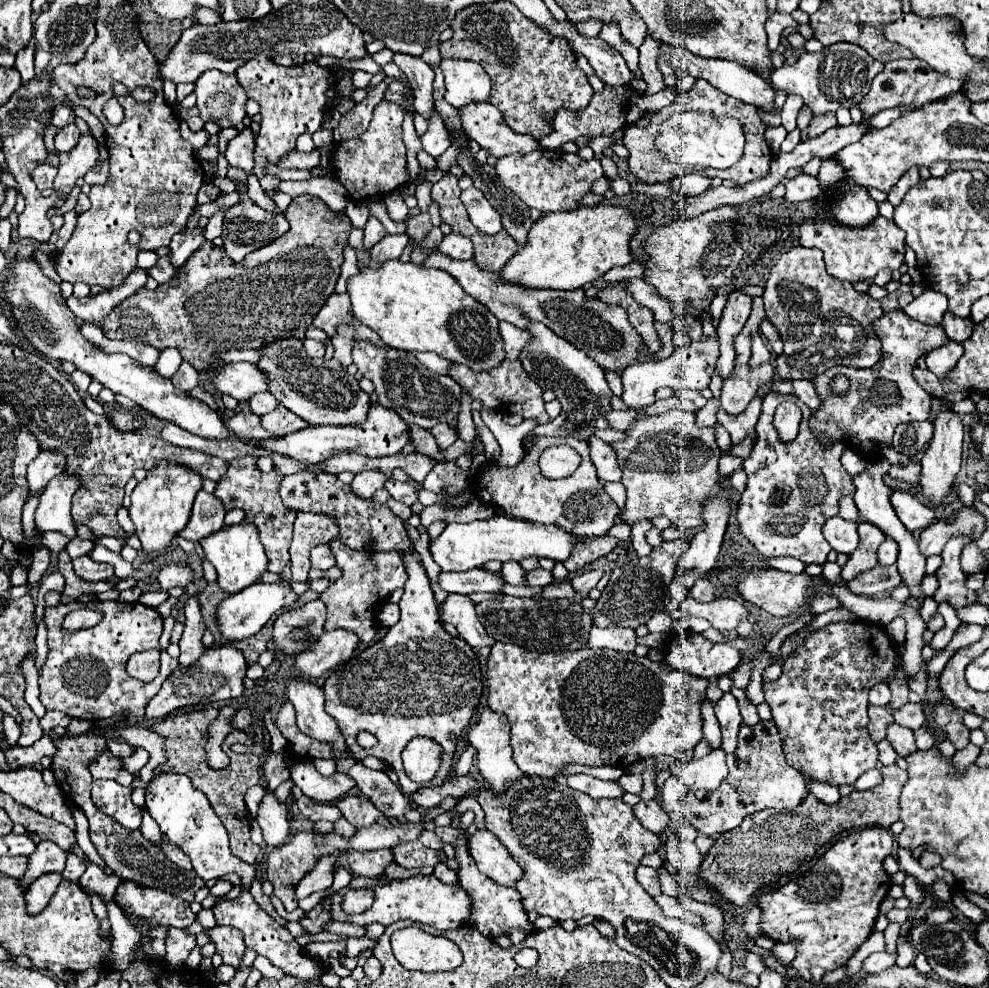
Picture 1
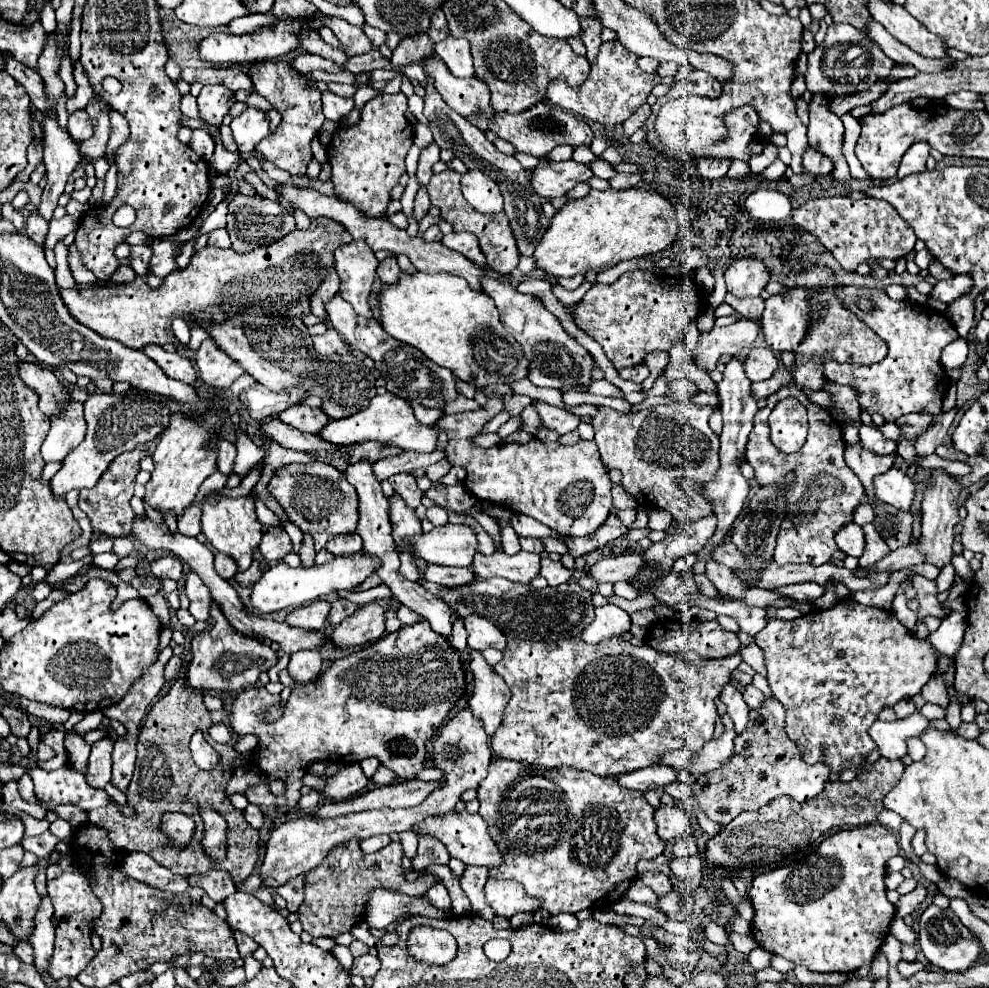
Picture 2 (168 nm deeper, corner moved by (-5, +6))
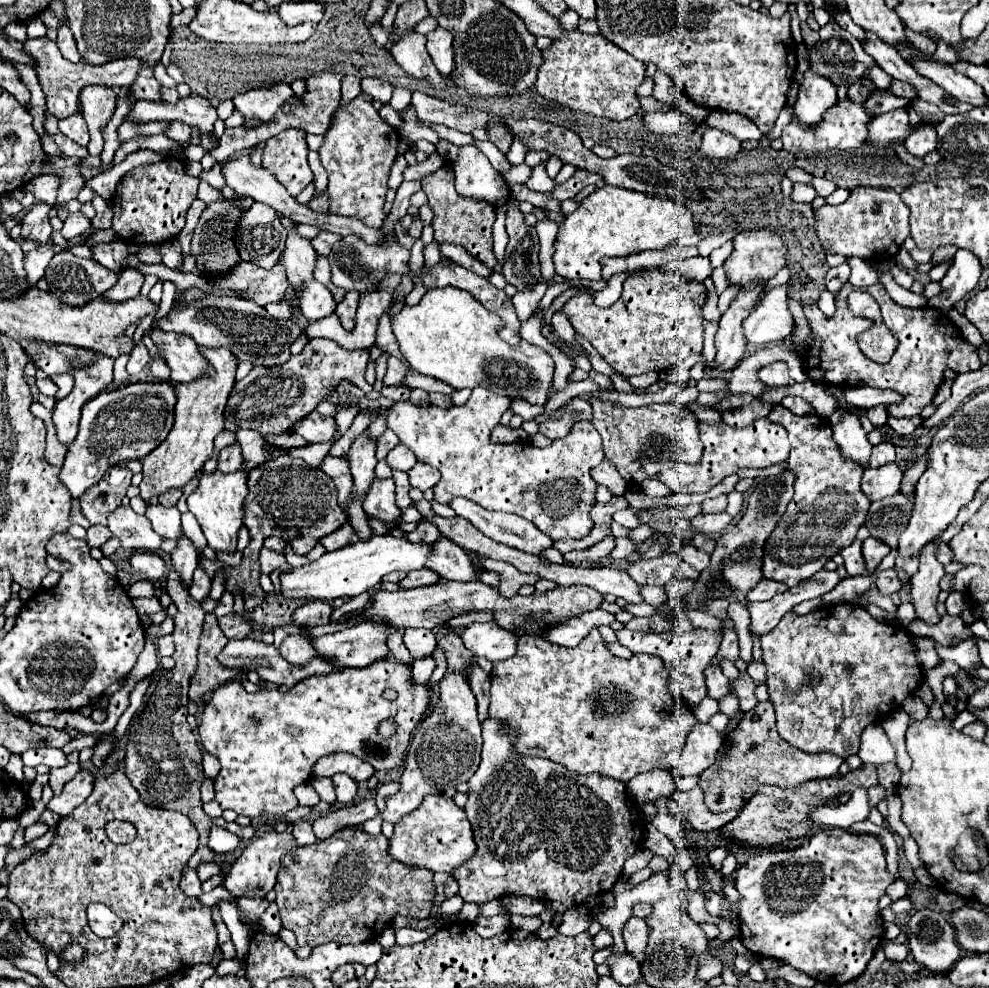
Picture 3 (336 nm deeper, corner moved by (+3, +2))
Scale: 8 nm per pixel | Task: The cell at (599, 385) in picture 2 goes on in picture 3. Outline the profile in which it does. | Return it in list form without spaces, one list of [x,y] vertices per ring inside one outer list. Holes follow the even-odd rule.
[[[433,287],[417,305],[405,305],[393,317],[391,325],[399,343],[399,351],[409,361],[413,371],[441,379],[453,389],[473,389],[481,385],[499,395],[523,397],[529,403],[511,403],[513,413],[521,415],[523,419],[535,419],[545,411],[545,405],[541,403],[551,397],[551,355],[527,341],[521,345],[505,343],[497,335],[497,329],[501,327],[499,317],[479,305],[473,295],[467,295],[457,287]]]

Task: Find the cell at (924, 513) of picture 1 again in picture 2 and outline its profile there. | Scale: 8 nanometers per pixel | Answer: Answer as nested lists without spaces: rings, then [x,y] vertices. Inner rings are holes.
[[[891,467],[887,473],[877,475],[873,487],[875,487],[875,497],[879,501],[895,505],[895,507],[905,509],[905,511],[911,509],[915,485],[901,469]]]

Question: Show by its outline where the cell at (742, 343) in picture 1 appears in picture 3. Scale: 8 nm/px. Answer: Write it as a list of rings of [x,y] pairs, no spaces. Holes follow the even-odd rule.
[[[777,361],[771,365],[765,365],[757,371],[757,377],[761,383],[769,385],[769,387],[777,387],[777,385],[787,385],[789,383],[789,373],[787,373],[787,363]]]

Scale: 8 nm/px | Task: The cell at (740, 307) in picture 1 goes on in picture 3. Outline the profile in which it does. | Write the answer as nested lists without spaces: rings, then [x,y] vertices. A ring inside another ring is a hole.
[[[755,229],[755,231],[743,231],[739,235],[735,235],[733,239],[733,253],[727,257],[727,261],[723,263],[729,285],[739,285],[743,287],[755,287],[755,283],[767,283],[771,277],[777,275],[777,271],[781,267],[785,267],[785,245],[781,241],[781,237],[773,235],[771,231],[765,229]]]

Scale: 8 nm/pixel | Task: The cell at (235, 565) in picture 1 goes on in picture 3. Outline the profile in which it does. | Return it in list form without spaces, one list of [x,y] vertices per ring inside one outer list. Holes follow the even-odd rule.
[[[215,471],[211,475],[203,475],[199,481],[199,489],[189,495],[187,507],[197,517],[203,535],[207,537],[207,543],[213,551],[223,553],[235,553],[237,549],[237,533],[243,527],[243,499],[247,497],[247,475],[243,471],[235,473],[221,473]]]

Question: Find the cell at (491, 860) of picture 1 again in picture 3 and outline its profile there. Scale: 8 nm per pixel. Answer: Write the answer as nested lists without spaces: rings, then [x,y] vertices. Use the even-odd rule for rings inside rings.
[[[427,795],[417,811],[411,811],[399,823],[395,823],[389,853],[405,865],[451,873],[455,867],[467,863],[475,853],[473,829],[465,817],[465,811],[457,807],[453,799],[445,799],[443,795]]]

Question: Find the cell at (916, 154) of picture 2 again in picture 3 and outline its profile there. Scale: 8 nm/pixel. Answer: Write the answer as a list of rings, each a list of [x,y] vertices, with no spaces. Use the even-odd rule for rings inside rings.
[[[927,123],[925,127],[917,129],[911,137],[905,139],[905,149],[907,153],[923,159],[927,153],[931,153],[937,147],[937,133],[935,133],[935,123]]]

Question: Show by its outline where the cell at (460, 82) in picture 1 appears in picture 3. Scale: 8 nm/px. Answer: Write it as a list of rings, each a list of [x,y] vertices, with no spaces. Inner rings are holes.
[[[437,27],[433,33],[427,35],[427,51],[439,69],[441,75],[449,77],[455,63],[453,63],[453,37],[445,29]]]

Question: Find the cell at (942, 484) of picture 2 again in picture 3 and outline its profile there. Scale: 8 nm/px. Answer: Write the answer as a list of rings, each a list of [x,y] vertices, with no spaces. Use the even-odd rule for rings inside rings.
[[[937,541],[927,543],[919,555],[919,571],[911,577],[911,603],[915,605],[915,613],[927,621],[937,623],[939,613],[935,609],[939,595],[939,581],[943,579],[945,569],[937,561]]]

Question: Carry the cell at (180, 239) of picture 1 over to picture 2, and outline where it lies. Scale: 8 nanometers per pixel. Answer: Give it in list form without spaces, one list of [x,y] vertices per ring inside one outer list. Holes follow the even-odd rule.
[[[171,237],[155,239],[151,249],[153,249],[153,255],[151,255],[149,273],[165,279],[175,269],[175,247],[173,247]]]

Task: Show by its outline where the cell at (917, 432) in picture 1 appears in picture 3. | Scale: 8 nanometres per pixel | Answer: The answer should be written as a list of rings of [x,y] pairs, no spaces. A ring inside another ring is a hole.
[[[915,415],[915,417],[901,417],[901,419],[895,419],[895,417],[889,417],[887,419],[887,425],[893,429],[895,435],[911,435],[919,425],[921,425],[921,417]]]

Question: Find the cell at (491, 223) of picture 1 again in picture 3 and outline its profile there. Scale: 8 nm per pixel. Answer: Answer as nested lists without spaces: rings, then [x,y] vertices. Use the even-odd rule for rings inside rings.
[[[465,145],[459,151],[455,169],[455,189],[465,199],[493,203],[493,207],[501,207],[509,189],[499,171],[495,171],[489,159],[473,145]]]

